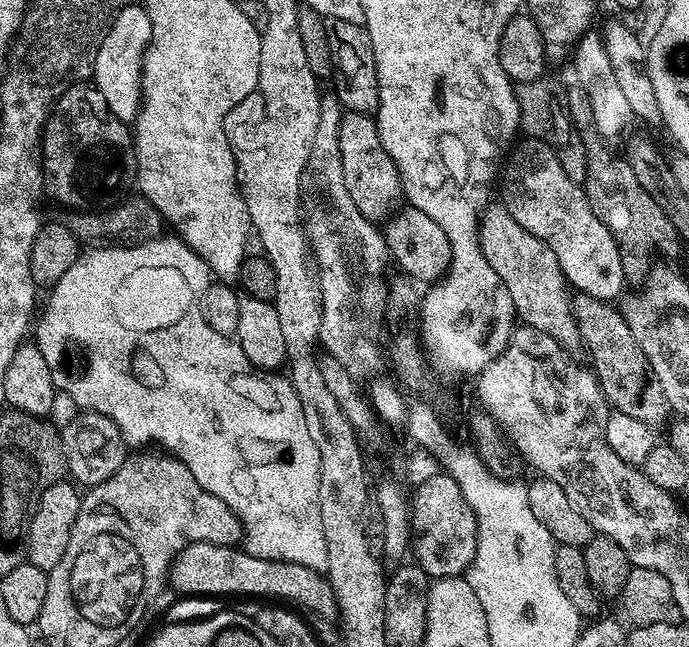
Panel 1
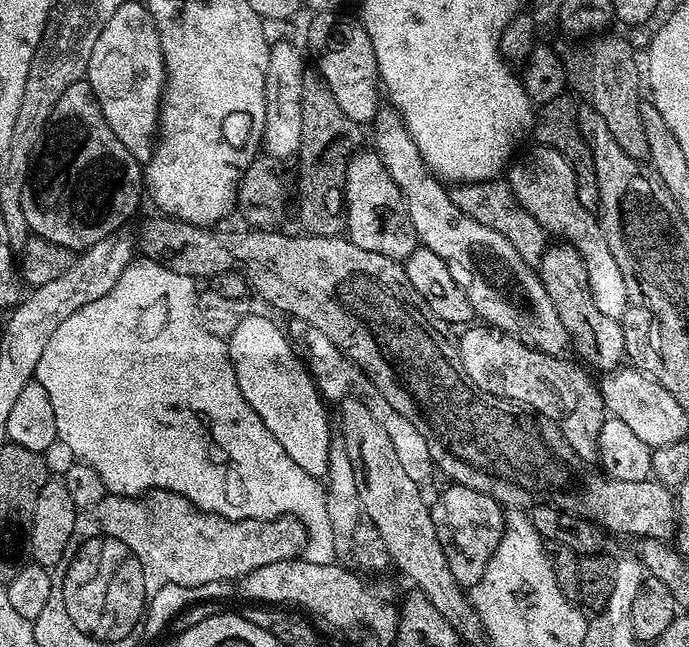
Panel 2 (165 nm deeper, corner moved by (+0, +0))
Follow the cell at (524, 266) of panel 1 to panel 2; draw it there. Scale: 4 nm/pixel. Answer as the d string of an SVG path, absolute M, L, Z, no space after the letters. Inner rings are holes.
M495 179L482 180L479 184L457 184L451 189L450 195L458 210L502 234L502 238L506 238L506 242L510 242L510 246L518 250L518 254L527 264L539 265L546 247L544 227L517 202L516 195L507 183Z

